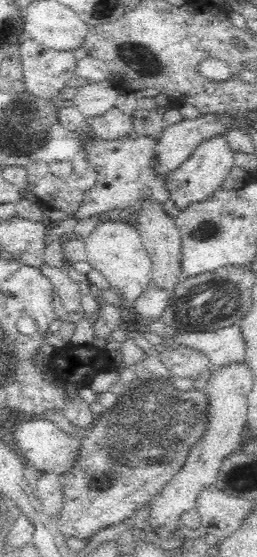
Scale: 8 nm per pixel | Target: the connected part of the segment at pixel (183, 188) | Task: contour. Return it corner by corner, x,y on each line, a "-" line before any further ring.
220,135
197,145
194,153
168,176
166,188
168,188
169,199
176,203
178,209
183,210
190,204
204,201
210,197
222,187
229,175
230,169
234,165
234,154
228,140

